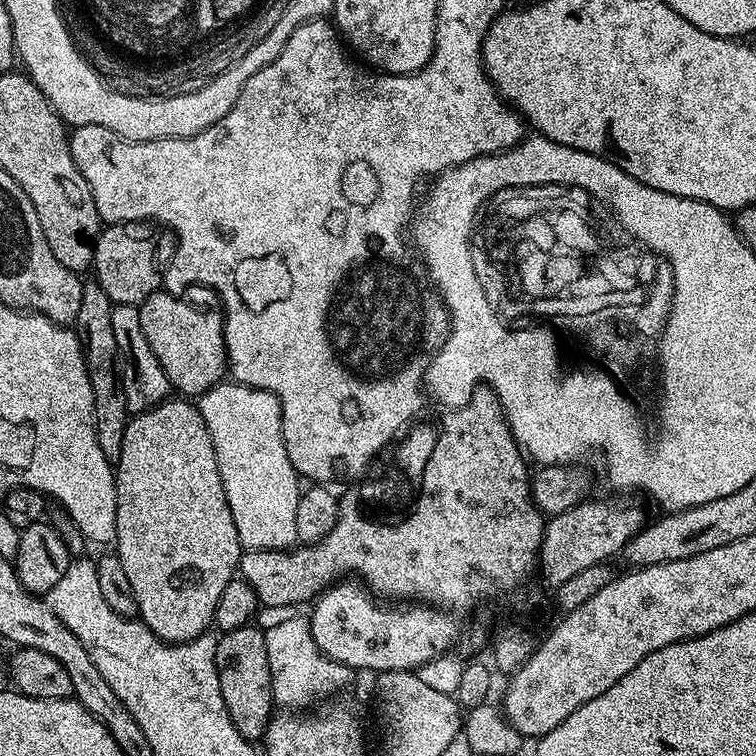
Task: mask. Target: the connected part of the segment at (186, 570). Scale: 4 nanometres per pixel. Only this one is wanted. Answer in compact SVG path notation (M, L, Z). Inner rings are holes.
M169 398L154 405L153 408L148 408L145 412L135 413L126 426L126 434L122 438L122 454L119 460L115 461L114 471L116 474L116 501L118 502L114 554L122 562L122 567L126 569L130 590L134 590L134 602L138 602L139 619L144 621L144 625L156 637L168 644L190 642L213 627L218 598L222 598L222 590L226 590L226 586L237 575L242 551L238 530L234 526L234 518L230 514L230 502L226 502L222 474L218 474L214 442L210 438L210 430L206 430L206 422L202 418L199 407L188 398Z

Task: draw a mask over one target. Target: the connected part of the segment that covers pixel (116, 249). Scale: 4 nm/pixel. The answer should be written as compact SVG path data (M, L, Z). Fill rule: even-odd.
M135 223L108 224L96 237L96 249L92 259L92 268L96 276L95 283L106 290L113 305L143 304L145 298L154 294L162 284L161 269L156 269L156 248L139 232Z

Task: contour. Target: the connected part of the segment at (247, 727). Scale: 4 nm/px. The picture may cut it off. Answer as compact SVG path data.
M247 624L238 630L223 633L217 639L215 662L218 666L222 698L235 729L247 740L261 741L274 710L264 632L255 625Z

